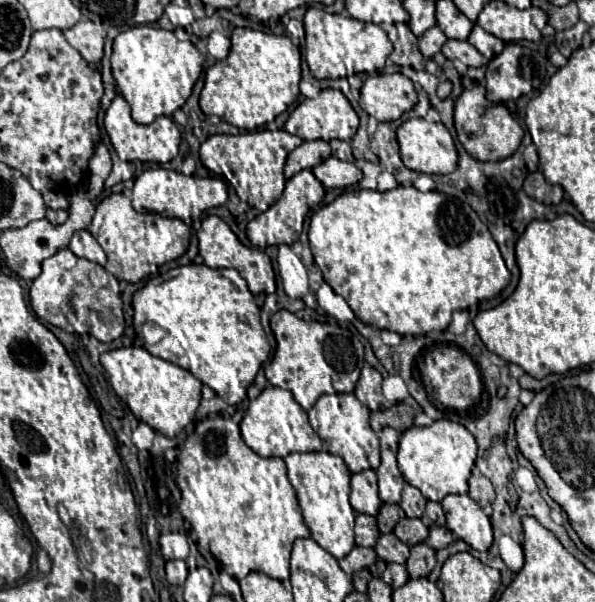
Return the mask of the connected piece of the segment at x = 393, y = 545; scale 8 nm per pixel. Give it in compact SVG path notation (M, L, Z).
M394 533L388 535L380 535L380 539L374 545L376 553L380 559L384 559L386 563L398 563L404 565L408 559L408 545L402 543Z

